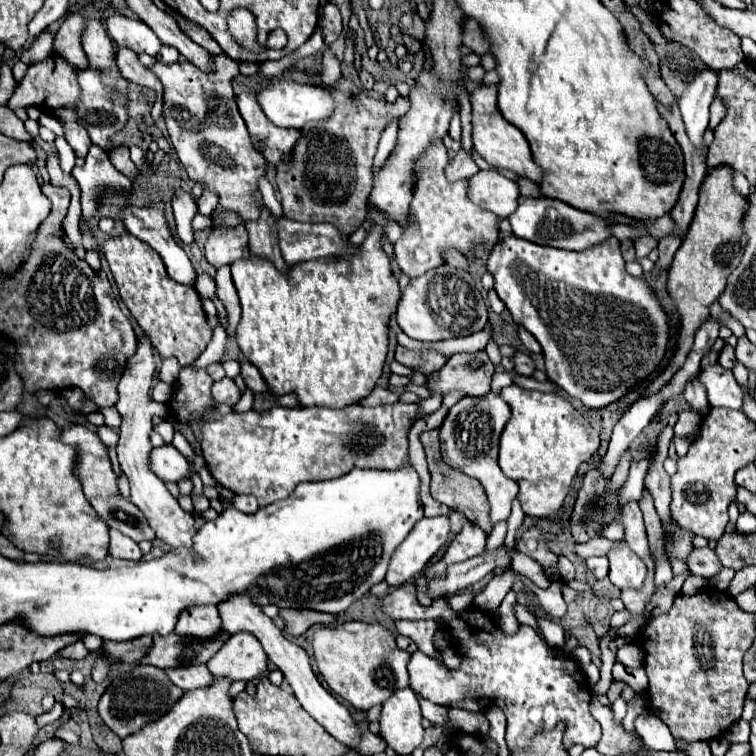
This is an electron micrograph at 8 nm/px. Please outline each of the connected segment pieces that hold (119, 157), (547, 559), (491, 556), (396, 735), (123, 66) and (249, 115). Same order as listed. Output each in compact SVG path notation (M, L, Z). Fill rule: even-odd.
M120 146L118 150L114 150L112 156L110 156L110 160L112 160L114 168L118 172L122 172L124 176L128 176L128 178L134 178L136 176L136 166L130 160L130 154L128 154L128 148L126 146Z
M538 528L526 530L522 534L522 538L516 542L514 550L528 554L530 558L534 558L544 568L556 566L556 562L558 562L558 556L548 549L546 540L544 540L544 536L542 536L542 532Z
M502 544L494 552L484 552L466 562L448 566L444 578L428 580L428 592L432 598L452 596L460 590L474 586L478 580L482 580L494 568L510 568L510 562L512 562L512 556L506 550L506 546Z
M412 688L396 690L380 712L380 736L398 754L412 754L422 744L424 728L420 724L420 704Z
M118 50L118 68L122 76L138 86L150 88L154 92L162 92L160 80L154 76L150 68L146 68L132 50Z
M246 92L238 94L236 104L248 126L252 144L264 154L268 164L276 166L292 150L292 146L300 138L300 132L294 128L280 128L268 122L254 94L246 94Z

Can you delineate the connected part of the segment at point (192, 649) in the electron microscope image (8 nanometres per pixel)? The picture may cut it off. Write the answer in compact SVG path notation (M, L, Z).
M178 634L168 636L152 636L152 648L148 654L140 660L140 664L152 664L156 668L168 670L178 666L194 666L194 664L206 664L226 642L228 634L220 634L214 642L200 642L194 638L180 638Z

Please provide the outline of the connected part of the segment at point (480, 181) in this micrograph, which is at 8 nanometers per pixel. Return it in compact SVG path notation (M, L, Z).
M480 170L468 178L468 198L494 212L498 218L508 218L518 206L518 184L494 170Z

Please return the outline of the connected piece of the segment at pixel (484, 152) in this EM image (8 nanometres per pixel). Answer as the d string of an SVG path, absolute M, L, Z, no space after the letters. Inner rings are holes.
M494 84L490 86L478 86L472 94L470 94L470 104L472 104L472 142L474 142L474 150L492 166L498 168L506 168L518 176L530 178L532 182L540 182L542 178L542 170L538 170L538 166L532 160L530 154L530 146L524 138L524 134L510 124L498 110L498 102L496 102L496 94L498 88Z

